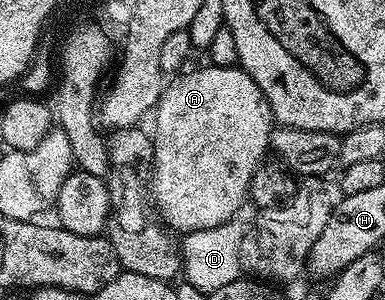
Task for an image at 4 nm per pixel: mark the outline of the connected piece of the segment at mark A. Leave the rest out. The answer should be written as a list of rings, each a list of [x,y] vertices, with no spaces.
[[[239,65],[235,67],[203,66],[198,68],[197,71],[189,70],[187,73],[177,74],[165,86],[164,92],[160,94],[160,100],[158,100],[154,108],[156,131],[154,130],[154,138],[152,140],[150,199],[164,226],[176,233],[187,233],[189,231],[197,231],[198,229],[214,229],[214,225],[222,225],[226,221],[230,221],[230,217],[234,217],[234,213],[238,213],[238,209],[245,206],[248,199],[248,186],[252,180],[252,175],[270,151],[268,142],[270,141],[270,133],[274,126],[274,120],[272,118],[272,110],[262,93],[262,89],[258,89],[258,85],[254,85],[254,81]]]

